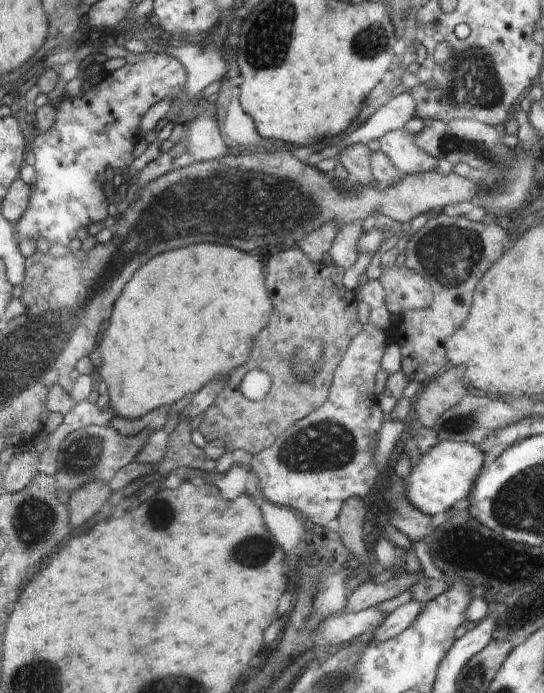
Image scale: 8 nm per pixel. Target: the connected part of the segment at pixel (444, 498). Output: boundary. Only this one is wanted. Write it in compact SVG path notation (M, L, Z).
M440 440L422 455L418 463L411 466L409 476L404 479L406 498L414 508L431 517L440 512L449 512L456 502L467 498L483 466L484 453L478 445L466 441Z

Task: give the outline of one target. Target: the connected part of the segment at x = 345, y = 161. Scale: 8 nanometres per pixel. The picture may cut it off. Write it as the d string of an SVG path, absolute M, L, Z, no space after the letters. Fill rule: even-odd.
M360 143L348 145L341 150L338 160L346 168L352 184L372 185L376 182L370 166L370 155L370 149Z

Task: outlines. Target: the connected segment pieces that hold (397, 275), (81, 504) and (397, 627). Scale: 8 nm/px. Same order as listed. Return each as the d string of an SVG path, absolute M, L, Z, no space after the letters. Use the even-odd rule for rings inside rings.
M394 266L378 280L385 292L385 304L397 316L405 309L426 308L432 302L432 287L420 273L408 267Z
M91 480L79 486L69 498L69 521L71 527L76 528L86 522L90 516L94 516L104 506L104 502L110 498L111 491L108 483L101 480Z
M415 599L401 605L383 618L383 621L373 630L373 640L381 643L392 640L402 634L410 626L417 616L422 612L423 604Z

